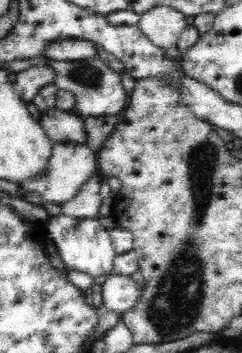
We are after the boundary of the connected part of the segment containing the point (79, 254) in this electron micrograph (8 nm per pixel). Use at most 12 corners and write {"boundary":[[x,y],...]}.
{"boundary":[[49,216],[65,266],[92,279],[113,274],[117,256],[95,219]]}

